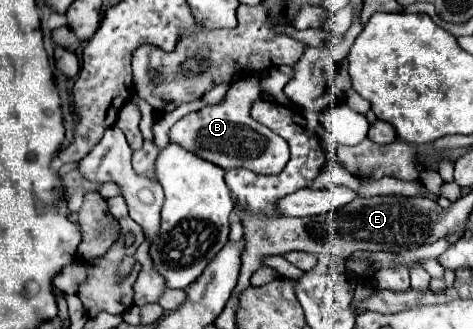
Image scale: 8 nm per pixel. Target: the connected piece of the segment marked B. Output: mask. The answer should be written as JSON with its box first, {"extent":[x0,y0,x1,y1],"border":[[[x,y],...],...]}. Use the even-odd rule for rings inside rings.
{"extent":[170,76,288,174],"border":[[[250,76],[244,80],[238,80],[230,96],[224,104],[216,106],[206,106],[198,112],[192,112],[178,120],[170,128],[170,144],[178,144],[192,154],[200,156],[202,160],[208,160],[224,170],[230,168],[248,168],[258,174],[278,174],[288,162],[288,144],[268,130],[266,126],[258,124],[256,120],[250,118],[250,106],[258,98],[260,88],[258,88],[258,78]]]}

